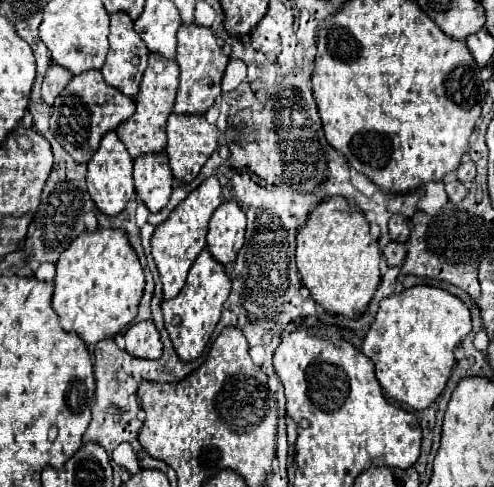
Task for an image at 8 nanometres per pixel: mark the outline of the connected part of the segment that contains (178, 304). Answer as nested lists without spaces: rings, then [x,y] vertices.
[[[205,248],[193,262],[187,282],[183,286],[183,292],[179,292],[179,296],[175,296],[171,300],[163,300],[161,310],[163,310],[163,318],[165,318],[165,328],[171,336],[171,342],[175,346],[177,354],[181,356],[181,360],[189,362],[189,360],[195,360],[197,356],[201,356],[201,352],[205,350],[205,346],[215,330],[215,324],[219,322],[221,308],[229,296],[229,290],[231,290],[231,280],[227,278],[223,264],[219,264],[211,256],[211,252]]]

